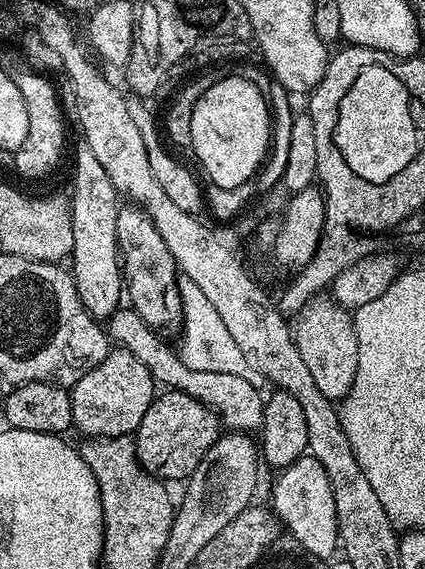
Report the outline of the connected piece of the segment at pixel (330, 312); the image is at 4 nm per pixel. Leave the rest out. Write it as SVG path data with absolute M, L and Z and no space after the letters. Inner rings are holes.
M319 295L302 308L296 324L292 329L294 342L304 358L304 363L308 363L308 371L312 371L312 379L316 379L316 387L324 391L328 400L341 402L354 386L358 366L356 327L351 310L334 300L333 296Z

